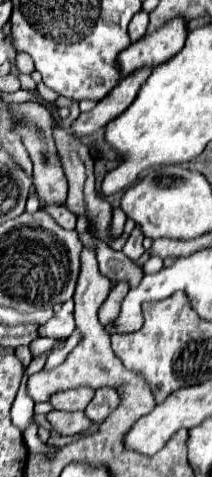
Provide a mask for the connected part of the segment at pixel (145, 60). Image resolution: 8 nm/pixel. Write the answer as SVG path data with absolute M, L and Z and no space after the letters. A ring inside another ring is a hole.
M182 16L168 20L162 28L144 34L140 40L132 42L120 56L118 56L118 68L122 76L128 76L130 72L142 68L142 66L158 66L166 60L170 60L182 46L188 36L186 20Z

